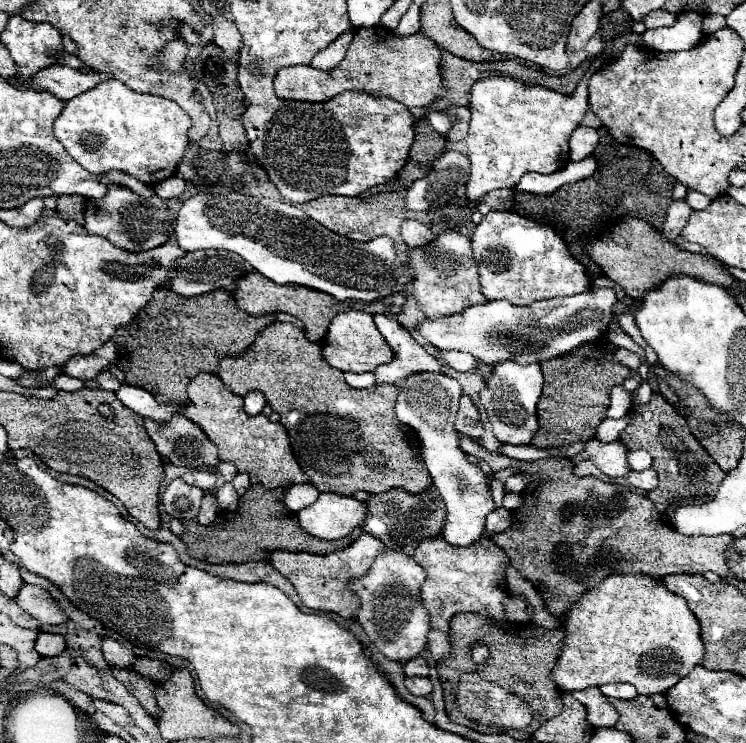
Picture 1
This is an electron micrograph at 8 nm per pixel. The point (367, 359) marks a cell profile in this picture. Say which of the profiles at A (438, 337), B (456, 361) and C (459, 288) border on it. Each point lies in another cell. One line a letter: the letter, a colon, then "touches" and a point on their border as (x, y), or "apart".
A: apart
B: apart
C: apart

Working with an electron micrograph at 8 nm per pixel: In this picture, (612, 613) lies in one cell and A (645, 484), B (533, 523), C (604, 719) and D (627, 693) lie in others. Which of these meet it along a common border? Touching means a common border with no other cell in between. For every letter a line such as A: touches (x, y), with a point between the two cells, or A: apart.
A: apart
B: touches (602, 581)
C: touches (585, 688)
D: touches (622, 682)

